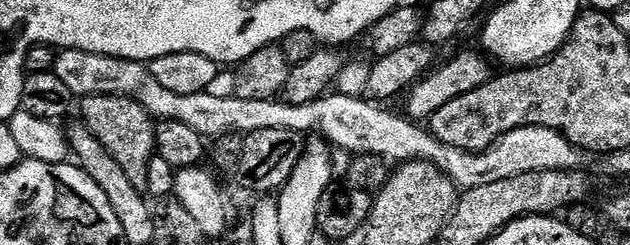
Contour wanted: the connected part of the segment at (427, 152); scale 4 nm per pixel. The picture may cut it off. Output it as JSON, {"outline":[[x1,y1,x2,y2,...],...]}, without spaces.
{"outline":[[63,49,57,53,52,67,52,73,61,80,67,91,71,91,74,98,84,99,95,95,115,95,116,97,131,97,135,103,142,105,145,110,158,122,177,121,183,127,191,127,202,139,216,139,233,134,248,135,255,131,295,131,302,135,320,135,328,141,330,146,338,150,346,149,349,155,368,155,378,159,404,163,406,161,430,161,435,167,443,170,458,190,464,191,475,187,484,187,487,183,496,183,502,179,515,179,515,175,531,175,531,171,567,171,580,170,581,164,587,160,586,154,579,147,575,147,566,137,547,127,528,125,513,129,497,139,490,149,482,149,479,153,471,153,466,149,451,147,448,141,440,141,434,137,428,128,409,120,408,116,400,112,392,113,389,107,382,107,365,97,348,97,339,92,326,95,317,101,306,105,289,105,283,99,239,99,232,95,216,97,216,92,210,91,199,95,174,95,167,91,151,76,148,64,112,57,102,53,92,53,86,49]]}

